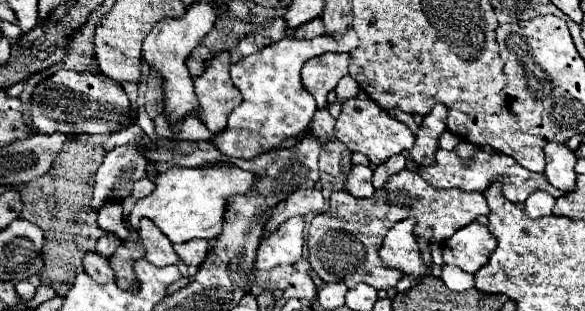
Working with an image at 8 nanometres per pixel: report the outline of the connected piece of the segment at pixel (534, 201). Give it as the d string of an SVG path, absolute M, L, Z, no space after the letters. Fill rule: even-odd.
M532 192L524 202L524 210L530 218L536 220L542 216L550 216L554 202L556 202L556 198L550 196L548 192Z

